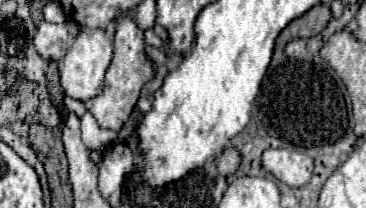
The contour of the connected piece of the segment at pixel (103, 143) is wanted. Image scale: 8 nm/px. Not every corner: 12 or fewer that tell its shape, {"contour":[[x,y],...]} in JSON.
{"contour":[[86,112],[80,119],[87,149],[105,151],[117,143],[117,131],[103,129]]}

